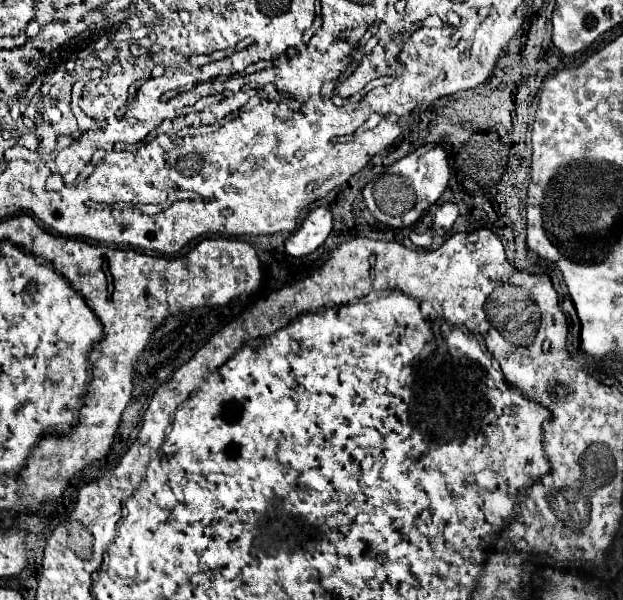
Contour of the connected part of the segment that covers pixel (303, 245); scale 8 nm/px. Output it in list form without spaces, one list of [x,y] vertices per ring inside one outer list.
[[[316,208],[308,214],[302,226],[286,240],[286,252],[294,258],[312,254],[318,246],[324,244],[333,230],[333,215],[328,208]]]

